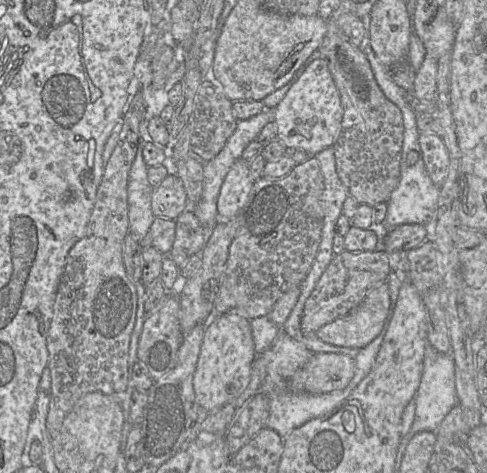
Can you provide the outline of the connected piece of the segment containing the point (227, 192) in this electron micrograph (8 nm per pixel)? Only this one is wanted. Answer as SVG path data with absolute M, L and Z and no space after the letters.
M238 159L221 185L217 200L217 223L234 218L243 209L249 200L253 184L249 168Z

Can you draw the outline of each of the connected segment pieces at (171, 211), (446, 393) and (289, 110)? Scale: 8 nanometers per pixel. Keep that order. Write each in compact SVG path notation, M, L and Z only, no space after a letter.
M177 175L168 176L153 189L151 209L156 218L175 220L186 210L187 194Z
M427 343L418 390L402 414L401 435L415 435L421 431L436 432L445 416L458 403L453 358L450 353L440 353Z
M315 59L273 111L277 140L287 149L301 149L312 156L333 146L338 138L343 108L331 72L324 60Z

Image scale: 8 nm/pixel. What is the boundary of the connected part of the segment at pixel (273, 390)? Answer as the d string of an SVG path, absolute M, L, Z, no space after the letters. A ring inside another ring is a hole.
M385 320L381 333L368 345L359 350L354 359L355 370L350 383L343 390L324 394L298 393L290 389L288 381L306 364L312 352L302 342L280 330L279 336L271 346L273 358L268 365L267 374L259 389L259 392L263 392L269 400L269 416L266 421L266 427L276 431L284 439L292 430L302 426L311 419L324 416L335 409L369 374L383 342L389 322L390 320Z

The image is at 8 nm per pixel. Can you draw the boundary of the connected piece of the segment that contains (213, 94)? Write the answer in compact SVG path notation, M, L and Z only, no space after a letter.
M204 80L201 82L195 96L193 114L188 123L191 123L190 156L203 165L223 149L236 129L238 120L233 114L232 104L221 90L221 86L216 87L212 82Z

